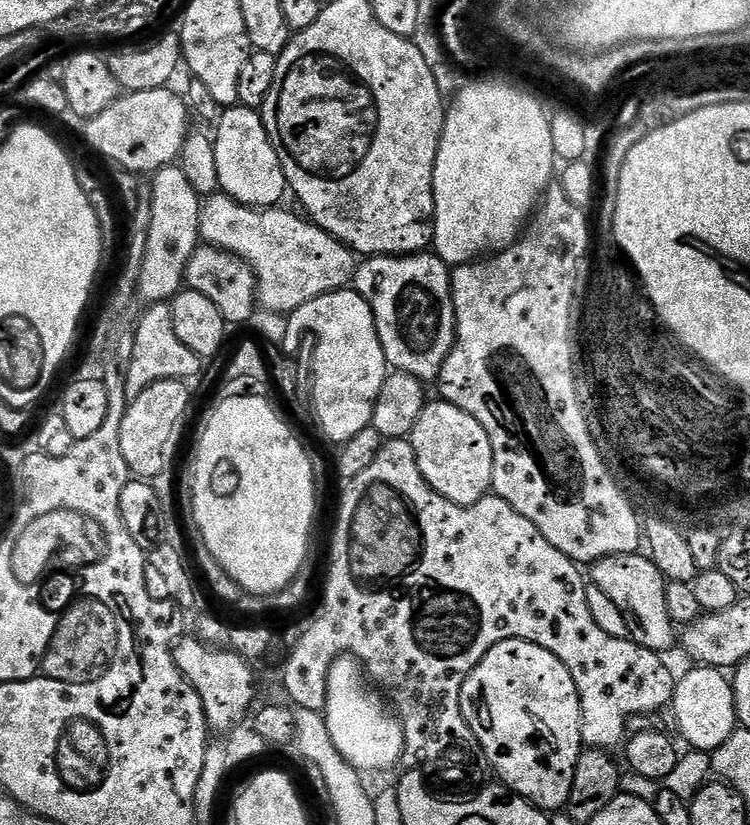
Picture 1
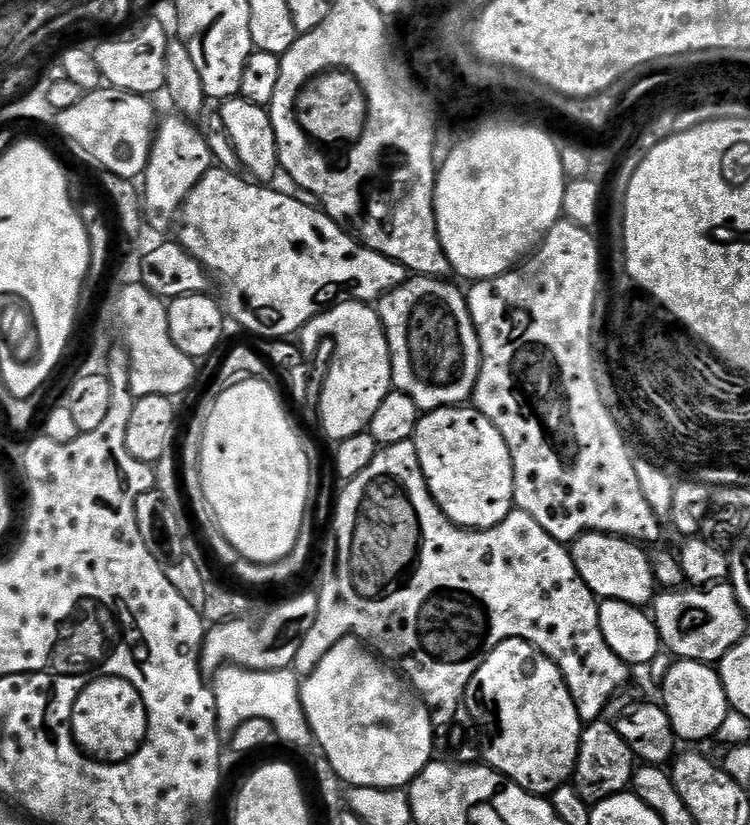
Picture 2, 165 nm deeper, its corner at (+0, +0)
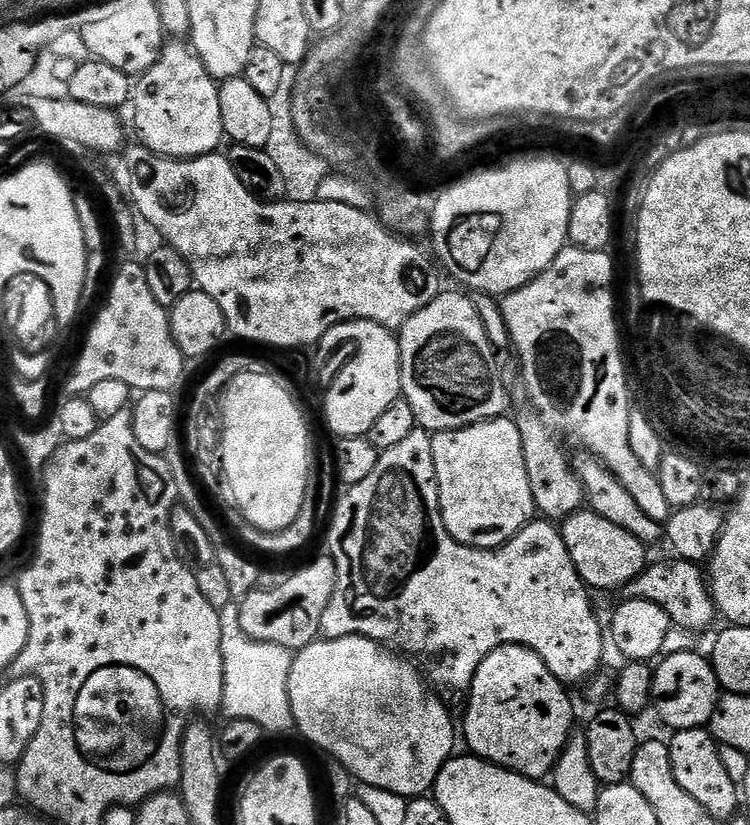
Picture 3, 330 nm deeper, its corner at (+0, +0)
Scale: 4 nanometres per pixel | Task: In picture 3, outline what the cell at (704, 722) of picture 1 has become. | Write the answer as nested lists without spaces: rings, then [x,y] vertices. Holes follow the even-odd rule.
[[[693,650],[665,656],[655,665],[652,674],[651,707],[675,730],[705,727],[712,719],[722,695],[711,663],[705,657],[703,660],[698,653]]]

